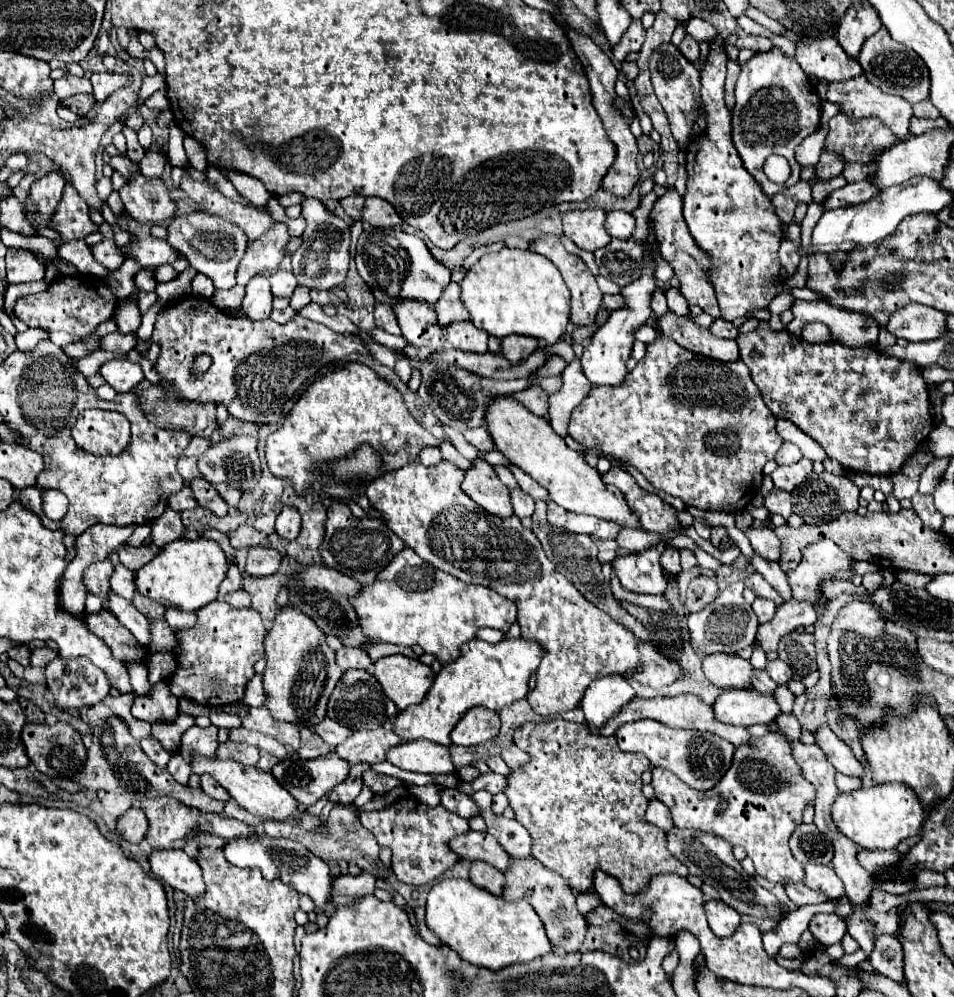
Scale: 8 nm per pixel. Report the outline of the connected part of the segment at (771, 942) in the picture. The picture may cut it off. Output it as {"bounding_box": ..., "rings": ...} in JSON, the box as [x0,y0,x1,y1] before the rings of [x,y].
{"bounding_box":[762,900,839,958],"rings":[[[829,900],[829,902],[817,904],[817,906],[803,906],[803,908],[789,912],[787,916],[783,916],[775,930],[762,935],[763,946],[767,954],[774,958],[781,944],[785,944],[785,942],[797,944],[801,940],[801,934],[807,930],[811,916],[817,912],[835,912],[837,902],[839,900]]]}

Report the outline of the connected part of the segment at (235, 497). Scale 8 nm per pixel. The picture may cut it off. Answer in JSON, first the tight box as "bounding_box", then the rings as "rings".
{"bounding_box":[215,484,241,506],"rings":[[[217,484],[215,488],[217,488],[217,492],[221,494],[221,498],[223,498],[229,506],[237,506],[237,504],[239,504],[241,492],[239,492],[237,488],[231,488],[231,486],[227,486],[227,484]]]}

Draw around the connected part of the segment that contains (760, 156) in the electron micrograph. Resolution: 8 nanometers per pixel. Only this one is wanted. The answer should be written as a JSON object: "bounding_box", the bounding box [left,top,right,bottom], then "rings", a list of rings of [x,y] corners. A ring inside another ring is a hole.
{"bounding_box":[733,48,821,198],"rings":[[[779,48],[755,54],[747,64],[741,66],[741,74],[735,86],[735,108],[733,108],[733,142],[749,174],[759,182],[763,192],[771,198],[781,186],[797,184],[801,166],[795,160],[795,148],[819,128],[821,100],[813,90],[809,76],[801,70],[795,58],[785,56]],[[771,154],[787,156],[791,176],[787,184],[771,182],[763,172],[763,162]]]}

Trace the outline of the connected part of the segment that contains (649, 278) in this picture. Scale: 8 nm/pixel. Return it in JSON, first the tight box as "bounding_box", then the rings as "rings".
{"bounding_box":[581,258,657,386],"rings":[[[645,258],[645,274],[623,288],[623,298],[627,300],[627,308],[621,308],[621,310],[613,310],[611,316],[607,318],[607,322],[593,334],[593,338],[589,340],[589,344],[585,346],[583,350],[583,356],[581,356],[581,368],[583,368],[583,374],[593,382],[593,384],[611,384],[611,386],[617,386],[623,382],[625,378],[625,372],[627,372],[627,358],[631,356],[631,346],[633,346],[633,332],[637,326],[641,324],[647,324],[647,320],[653,316],[651,308],[649,308],[649,302],[651,302],[651,294],[653,290],[657,288],[657,284],[653,282],[653,258]]]}

